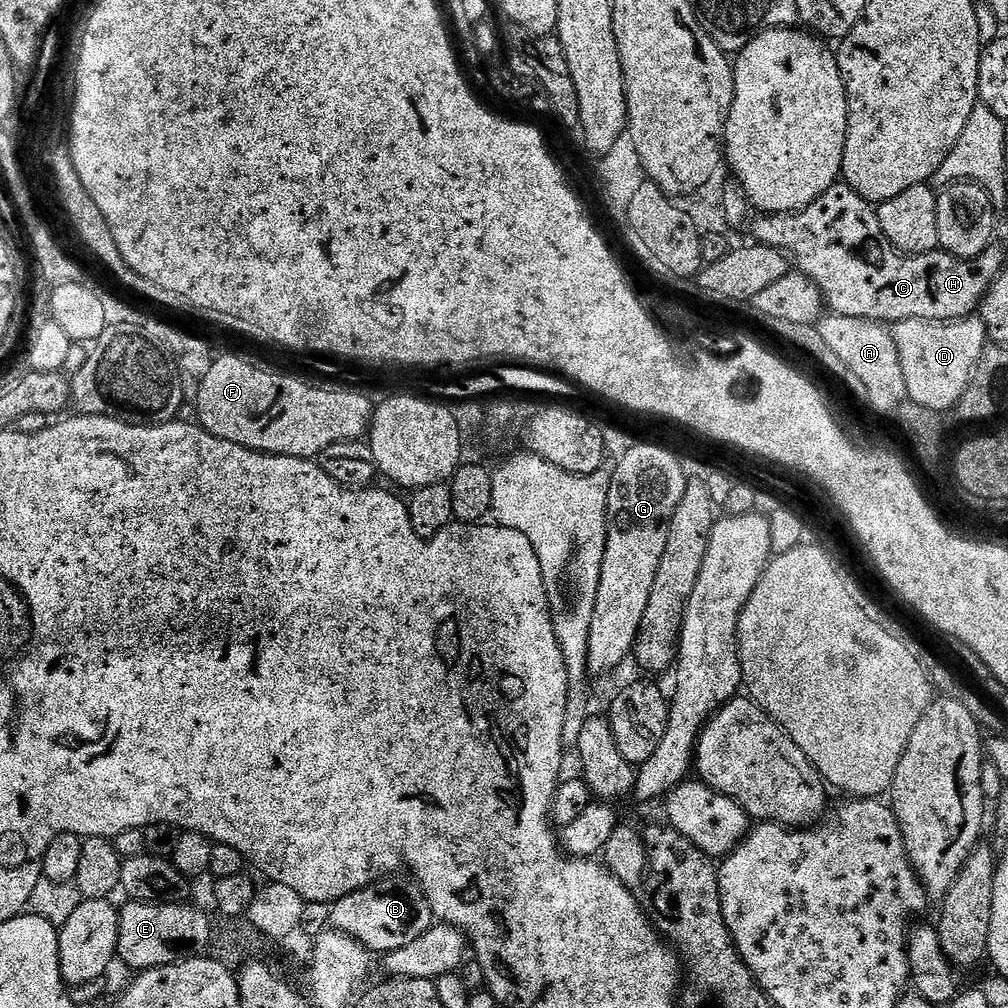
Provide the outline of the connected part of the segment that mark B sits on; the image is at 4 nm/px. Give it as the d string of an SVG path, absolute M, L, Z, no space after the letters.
M381 878L368 885L367 888L359 888L357 892L351 892L341 900L335 901L331 905L332 920L335 931L345 932L350 938L354 938L363 948L368 949L369 953L387 954L414 942L423 932L433 927L432 912L428 909L428 904L423 900L421 889L417 887L411 879L392 880L396 878Z

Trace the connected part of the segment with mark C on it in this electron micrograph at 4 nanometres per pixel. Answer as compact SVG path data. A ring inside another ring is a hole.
M843 182L833 184L813 204L806 206L801 212L777 212L761 215L759 218L761 220L752 228L753 234L756 235L755 243L764 244L783 253L799 271L820 288L825 305L835 315L853 316L856 319L881 324L895 324L902 320L948 320L948 314L950 314L948 308L936 306L930 300L926 278L922 272L924 268L920 266L920 260L910 259L908 254L897 250L892 245L881 230L873 205L863 200L849 184ZM864 216L869 216L868 232L859 232L856 224L862 223Z

